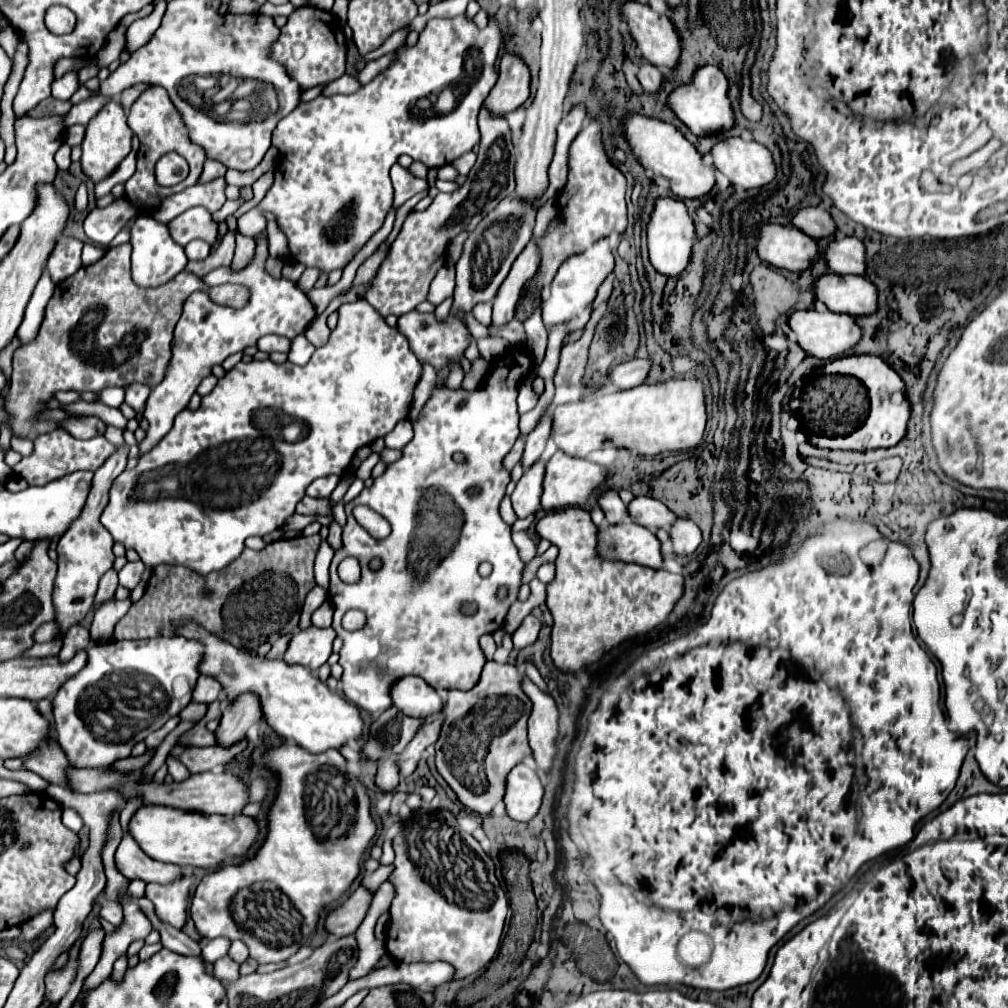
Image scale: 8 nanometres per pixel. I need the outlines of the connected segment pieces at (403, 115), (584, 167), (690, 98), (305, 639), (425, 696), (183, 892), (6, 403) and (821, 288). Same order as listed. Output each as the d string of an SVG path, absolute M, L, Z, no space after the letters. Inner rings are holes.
M467 14L453 18L433 18L427 22L425 30L419 34L419 42L411 48L401 48L397 62L393 62L385 72L373 78L355 94L333 94L333 96L317 96L311 102L299 104L289 116L285 116L275 132L273 146L281 152L279 164L275 168L275 184L259 203L265 213L273 212L277 216L279 228L289 238L291 258L303 262L305 266L317 266L323 272L331 272L333 268L343 268L355 252L383 226L389 208L393 206L393 184L390 169L401 154L409 154L413 160L411 172L419 178L427 178L429 168L441 168L471 152L475 144L481 140L481 132L477 128L479 106L485 102L487 94L497 82L495 62L499 58L499 48L503 44L503 30L495 16L489 16L485 28L479 28ZM479 64L475 86L463 94L461 102L449 114L437 114L433 110L417 108L419 100L433 100L443 88L455 86L465 74L469 66Z
M597 118L585 122L583 130L577 134L577 138L571 144L569 152L569 176L567 186L559 194L559 206L561 216L555 226L551 226L551 232L541 240L541 266L537 270L537 288L543 288L551 282L559 266L565 258L571 254L583 250L587 244L593 244L599 238L609 236L613 230L625 232L627 228L627 204L625 204L625 192L627 192L627 180L621 174L621 170L609 160L605 146L603 146L603 134L601 134L601 122Z
M719 66L699 68L689 86L681 86L669 96L669 106L677 114L677 118L685 122L689 130L697 136L715 134L719 130L731 130L735 126L735 112L729 100L729 82Z
M309 626L305 630L299 630L291 638L283 660L287 664L301 664L301 666L317 672L331 656L333 640L335 640L333 628Z
M417 676L401 678L391 690L391 698L393 706L397 706L403 714L419 720L439 714L445 706L445 700L423 678Z
M185 876L173 884L147 884L145 896L155 906L155 916L177 930L187 922L187 900L189 900L191 878Z
M129 244L109 248L99 262L83 266L73 276L65 278L65 284L59 284L55 288L55 294L47 304L39 338L35 338L31 346L21 346L19 350L15 350L11 388L3 398L3 410L9 414L7 424L11 426L11 434L15 438L35 440L41 434L61 428L59 422L53 418L39 418L45 410L49 410L47 402L55 398L55 392L99 392L107 386L129 386L131 382L147 382L149 386L157 386L163 380L171 356L173 328L181 316L183 302L189 298L191 292L203 290L203 282L193 272L181 270L175 278L157 288L137 286L131 278L131 268L123 266L123 254L131 254Z
M825 274L815 284L815 298L833 312L871 316L879 310L879 290L863 276Z

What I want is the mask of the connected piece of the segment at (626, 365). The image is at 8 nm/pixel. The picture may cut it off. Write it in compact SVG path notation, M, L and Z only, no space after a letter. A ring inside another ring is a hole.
M645 358L645 360L629 360L629 362L623 362L619 366L615 366L609 374L609 382L617 384L619 388L635 388L639 384L643 384L647 380L647 374L651 370L651 360Z

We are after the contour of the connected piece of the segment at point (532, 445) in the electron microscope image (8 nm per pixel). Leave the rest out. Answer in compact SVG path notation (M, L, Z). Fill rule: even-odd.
M545 412L543 418L539 420L539 424L535 426L535 430L527 436L527 444L525 444L525 452L523 452L523 468L527 470L533 462L537 462L547 446L547 440L551 436L551 412Z

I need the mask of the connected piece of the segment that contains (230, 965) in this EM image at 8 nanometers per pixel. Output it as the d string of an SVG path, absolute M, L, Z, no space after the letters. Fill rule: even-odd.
M225 956L217 960L213 966L214 975L216 975L219 980L224 980L231 983L239 978L240 964L231 960L229 956Z

